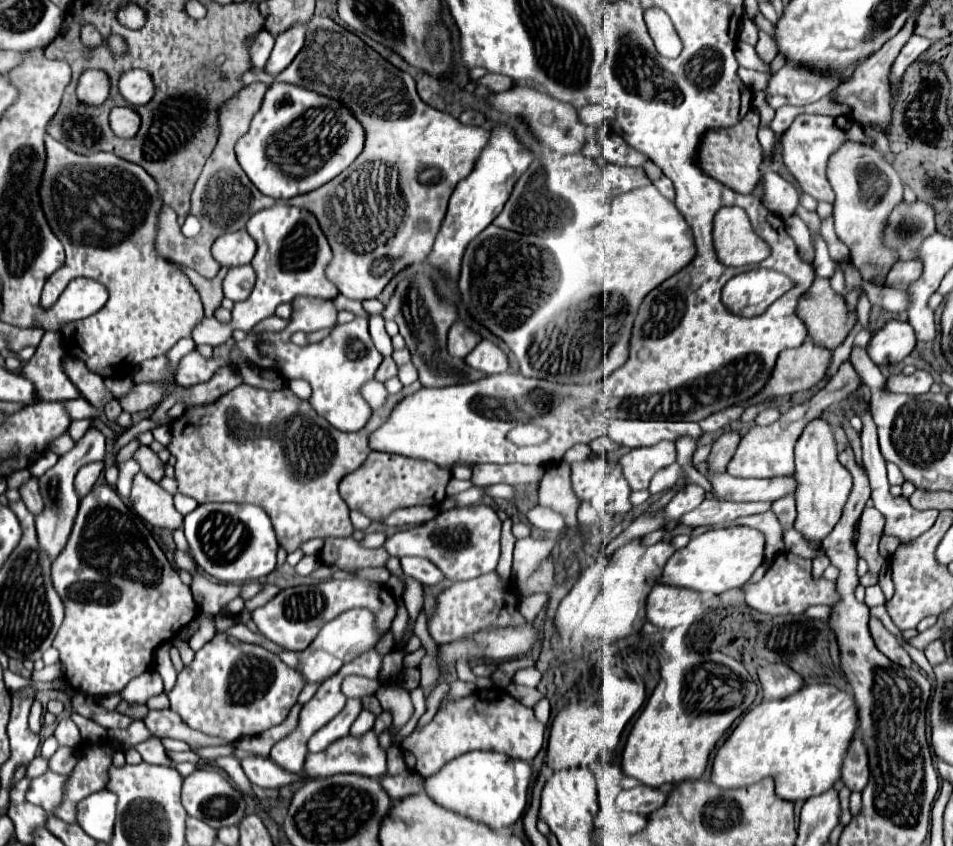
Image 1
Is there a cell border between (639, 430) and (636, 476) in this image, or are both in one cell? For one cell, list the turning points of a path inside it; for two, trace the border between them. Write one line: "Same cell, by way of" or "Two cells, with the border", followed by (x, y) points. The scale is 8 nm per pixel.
Two cells, with the border (632, 449), (642, 447), (653, 447), (654, 445), (661, 443), (662, 441), (669, 441), (675, 443)

